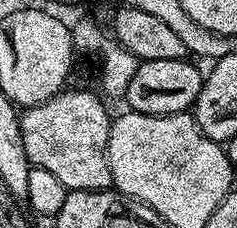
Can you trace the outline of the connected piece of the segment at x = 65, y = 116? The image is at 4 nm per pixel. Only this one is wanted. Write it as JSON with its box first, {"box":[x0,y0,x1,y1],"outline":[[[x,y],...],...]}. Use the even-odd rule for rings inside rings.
{"box":[21,89,112,191],"outline":[[[69,89],[44,103],[29,106],[21,114],[24,151],[33,168],[52,171],[52,175],[56,175],[56,179],[60,179],[68,191],[109,190],[112,171],[106,152],[112,113],[106,110],[107,102],[97,92],[94,94],[85,93],[82,89]]]}

